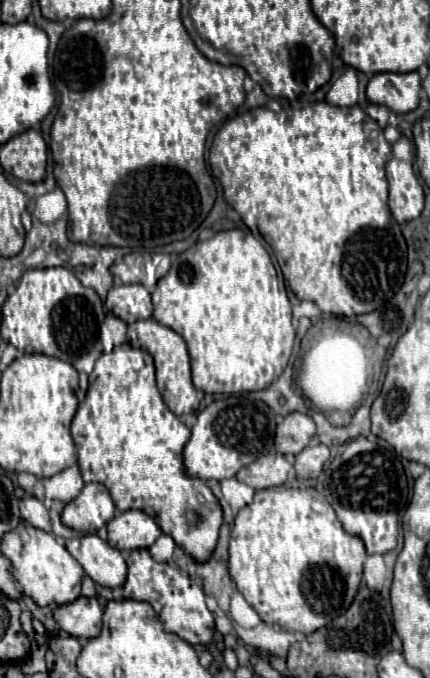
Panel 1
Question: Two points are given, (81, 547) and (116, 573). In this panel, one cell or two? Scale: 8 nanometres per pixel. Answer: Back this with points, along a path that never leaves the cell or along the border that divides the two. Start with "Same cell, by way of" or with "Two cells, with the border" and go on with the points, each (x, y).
Same cell, by way of (93, 566)

